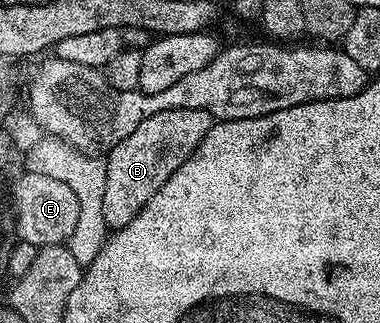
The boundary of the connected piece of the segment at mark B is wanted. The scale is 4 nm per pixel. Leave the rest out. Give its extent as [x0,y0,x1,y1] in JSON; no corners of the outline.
[102,109,213,228]

